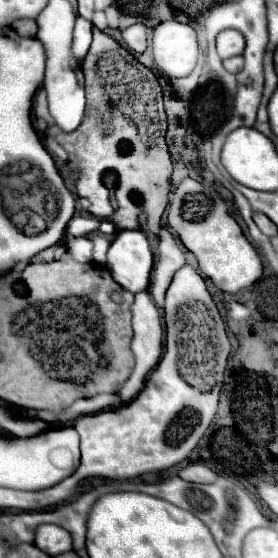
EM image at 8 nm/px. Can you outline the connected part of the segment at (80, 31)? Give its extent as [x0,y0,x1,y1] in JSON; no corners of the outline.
[73,17,91,59]

